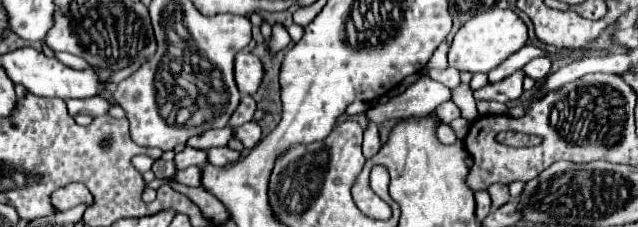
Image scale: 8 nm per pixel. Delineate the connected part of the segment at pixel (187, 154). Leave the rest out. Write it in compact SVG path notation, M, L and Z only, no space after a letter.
M185 147L181 153L175 155L175 169L181 171L181 169L187 169L191 165L203 165L207 161L207 151L199 151L199 149L191 149L191 147Z

